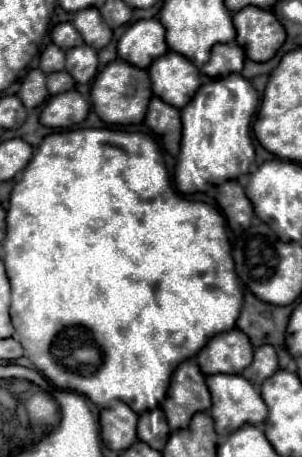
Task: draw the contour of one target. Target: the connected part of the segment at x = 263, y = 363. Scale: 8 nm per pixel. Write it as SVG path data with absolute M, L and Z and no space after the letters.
M261 345L255 349L253 363L243 371L243 377L249 379L257 389L259 385L277 371L277 355L271 345Z

